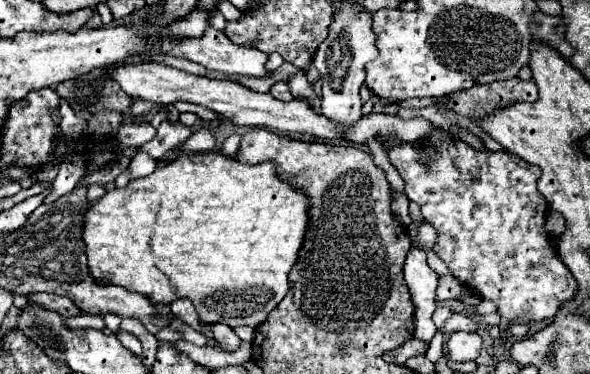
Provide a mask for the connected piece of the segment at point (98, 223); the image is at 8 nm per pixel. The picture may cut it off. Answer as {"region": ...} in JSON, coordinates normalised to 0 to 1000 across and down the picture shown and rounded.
{"region":[[[327,409],[327,414],[303,414],[290,436],[269,447],[263,463],[236,479],[222,479],[215,500],[195,500],[185,516],[178,516],[164,543],[158,543],[147,570],[144,570],[144,618],[141,618],[141,644],[144,644],[144,682],[147,682],[147,709],[151,730],[161,757],[171,762],[202,762],[208,773],[239,783],[253,794],[259,810],[276,810],[290,816],[297,799],[320,799],[337,848],[347,864],[381,864],[388,874],[405,874],[405,869],[422,869],[436,874],[439,864],[449,858],[449,848],[459,837],[459,826],[469,821],[476,794],[490,778],[490,725],[503,698],[503,676],[514,655],[514,628],[520,612],[520,559],[524,559],[524,532],[497,505],[486,484],[476,484],[466,463],[466,441],[459,430],[439,436],[439,441],[412,441],[398,430],[395,420],[381,420],[375,409]]]}

